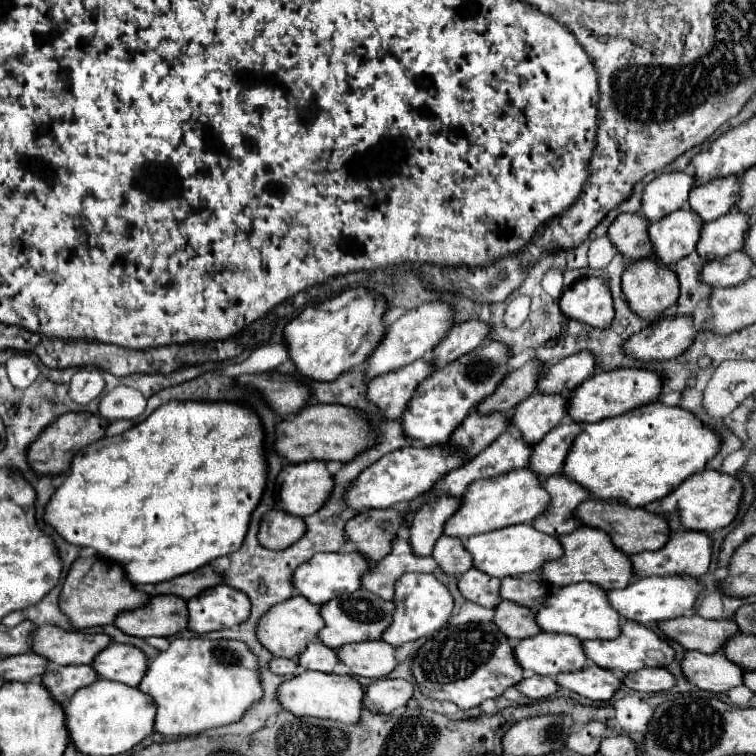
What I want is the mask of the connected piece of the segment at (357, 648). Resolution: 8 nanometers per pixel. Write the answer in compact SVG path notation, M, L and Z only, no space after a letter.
M365 641L365 643L351 643L335 649L337 659L347 665L353 675L361 677L385 677L393 671L395 663L395 647L383 641Z

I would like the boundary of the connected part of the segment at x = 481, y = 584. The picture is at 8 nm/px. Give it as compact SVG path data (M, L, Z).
M469 569L467 573L459 577L457 587L467 601L493 609L495 603L499 601L499 583L501 583L499 579L491 579L489 575L483 575L481 571Z

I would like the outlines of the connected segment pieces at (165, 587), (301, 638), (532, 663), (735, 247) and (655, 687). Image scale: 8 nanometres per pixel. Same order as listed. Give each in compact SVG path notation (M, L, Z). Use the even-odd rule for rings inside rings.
M203 565L201 569L195 569L187 575L179 575L175 579L169 579L169 581L157 583L157 585L137 585L137 589L151 595L151 597L155 597L155 595L177 595L177 597L189 601L191 597L199 595L207 587L217 585L219 581L221 581L221 577L209 565Z
M295 595L275 607L271 607L257 623L255 635L259 639L259 643L273 655L273 657L287 657L287 659L295 659L299 655L299 651L303 651L303 647L307 647L307 643L311 639L317 639L319 629L323 627L323 619L319 615L319 605L309 603L307 599L303 599L301 595Z
M535 635L513 647L517 663L531 673L555 677L563 671L579 671L587 659L581 641L573 635Z
M735 209L711 223L703 223L701 237L697 241L699 257L703 257L705 261L713 261L739 251L743 247L745 231L747 219L743 219L743 215L739 215L739 211Z
M639 669L623 677L621 681L627 689L641 691L641 693L661 693L673 687L675 679L667 669Z

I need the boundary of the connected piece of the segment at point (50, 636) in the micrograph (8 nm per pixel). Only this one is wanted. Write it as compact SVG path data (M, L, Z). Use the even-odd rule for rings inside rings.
M41 625L31 633L31 651L57 665L89 665L109 645L107 635L85 635Z

